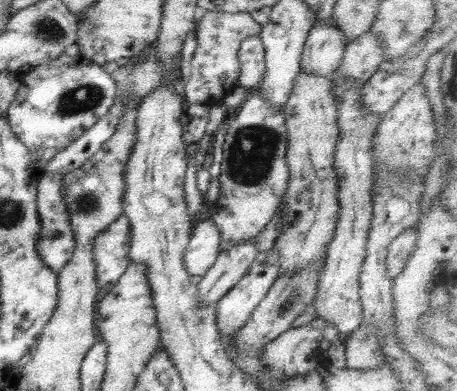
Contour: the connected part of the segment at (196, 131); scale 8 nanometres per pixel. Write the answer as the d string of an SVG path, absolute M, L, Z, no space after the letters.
M184 101L182 105L182 129L184 136L182 139L192 147L200 141L206 140L206 126L209 122L209 107L205 104L198 104Z

